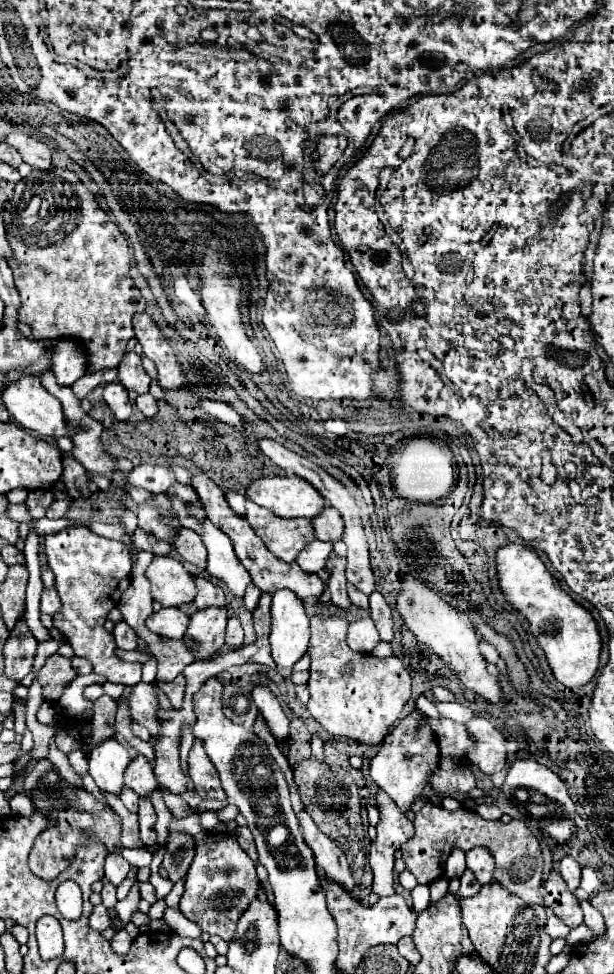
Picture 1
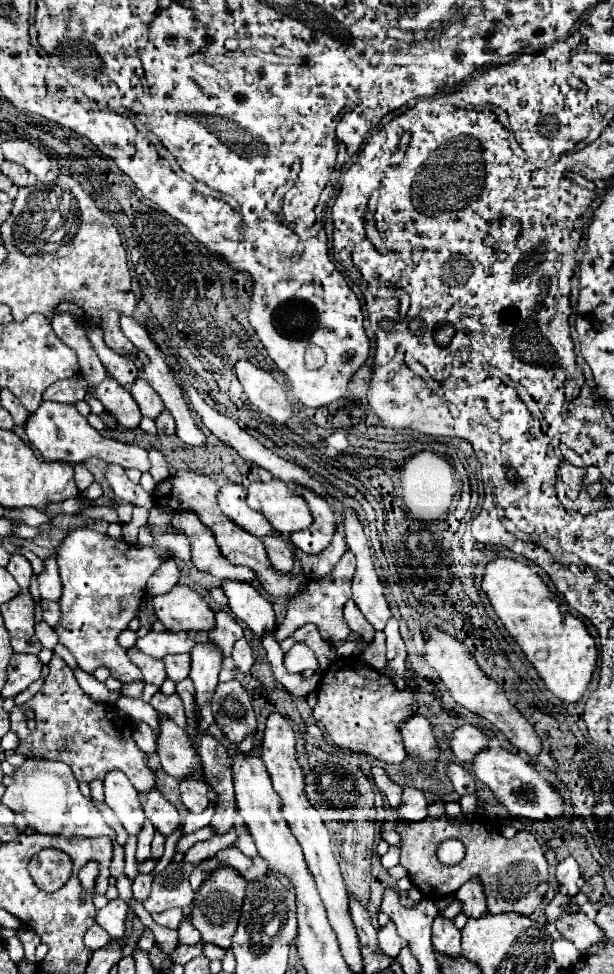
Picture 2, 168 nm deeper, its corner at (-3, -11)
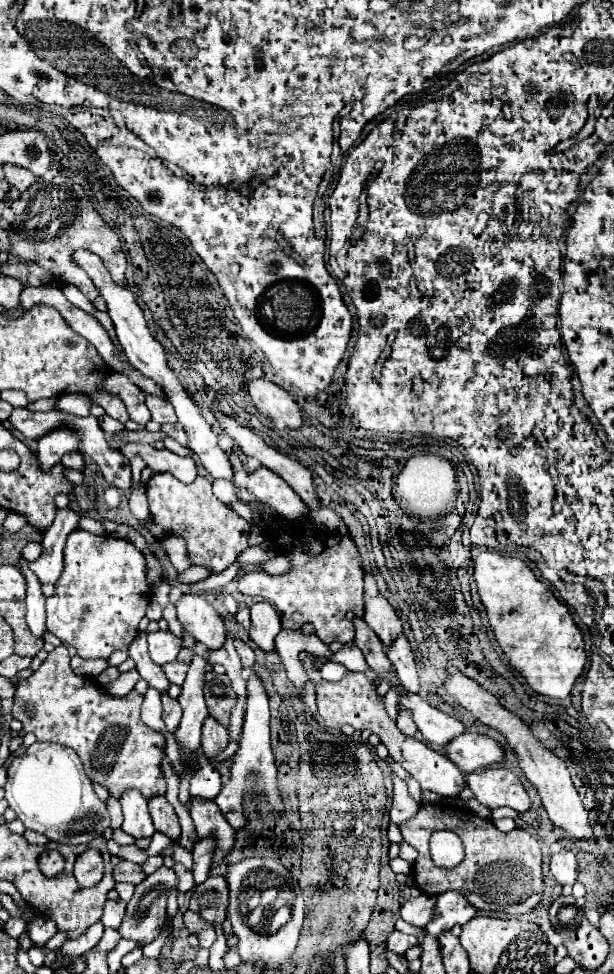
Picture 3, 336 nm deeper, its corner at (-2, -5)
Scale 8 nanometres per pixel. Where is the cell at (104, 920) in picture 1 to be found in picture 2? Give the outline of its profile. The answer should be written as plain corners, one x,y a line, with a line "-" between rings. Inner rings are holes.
93,924
89,930
87,930
87,934
85,934
85,946
89,948
89,950
99,950
99,948
103,948
107,942
109,942
109,934
99,926
99,924

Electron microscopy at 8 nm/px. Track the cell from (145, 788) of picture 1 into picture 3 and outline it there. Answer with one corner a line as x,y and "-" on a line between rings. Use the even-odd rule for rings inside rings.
158,796
148,802
148,808
150,808
156,830
166,834
172,840
180,840
182,830
180,830
180,822
178,822
178,816
176,816
172,804
164,796

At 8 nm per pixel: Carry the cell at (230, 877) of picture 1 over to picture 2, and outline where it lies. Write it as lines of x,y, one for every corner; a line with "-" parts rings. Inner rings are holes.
219,864
201,884
199,892
195,894
193,900
193,910
191,910
191,924
199,930
203,942
215,944
219,948
229,950
231,948
231,938
237,928
237,920
241,918
241,904
245,898
245,884
247,880
231,866

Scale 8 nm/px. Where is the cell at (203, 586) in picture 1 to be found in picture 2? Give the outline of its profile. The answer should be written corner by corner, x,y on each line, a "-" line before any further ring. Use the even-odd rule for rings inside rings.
217,610
215,612
215,628
209,630
209,640
221,648
223,658
231,656
231,648
233,648
235,640
239,640
241,636
243,636
243,628
239,626
239,622
229,612

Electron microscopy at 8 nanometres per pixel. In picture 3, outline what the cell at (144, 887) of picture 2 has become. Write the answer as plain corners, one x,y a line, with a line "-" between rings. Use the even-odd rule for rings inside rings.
120,860
120,864
114,866
112,874
114,874
116,882
130,882
130,884
140,884
146,878
144,872
140,870
140,866
134,862
128,862
128,860

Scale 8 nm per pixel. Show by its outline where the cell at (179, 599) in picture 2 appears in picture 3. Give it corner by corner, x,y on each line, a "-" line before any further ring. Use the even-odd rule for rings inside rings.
184,594
176,610
184,630
190,632
196,642
208,646
208,650
218,650
226,642
224,622
204,596

